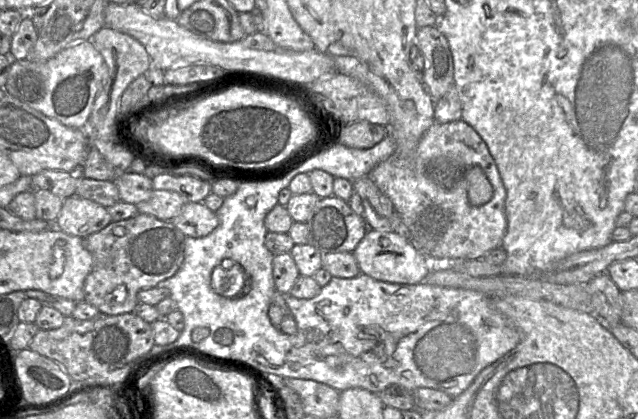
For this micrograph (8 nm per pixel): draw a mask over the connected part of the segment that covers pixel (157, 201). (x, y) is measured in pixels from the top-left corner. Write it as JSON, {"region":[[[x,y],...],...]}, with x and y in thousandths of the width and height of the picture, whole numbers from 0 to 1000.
{"region":[[[240,453],[237,468],[213,487],[216,508],[238,513],[255,527],[266,527],[282,511],[293,475],[273,456]]]}

